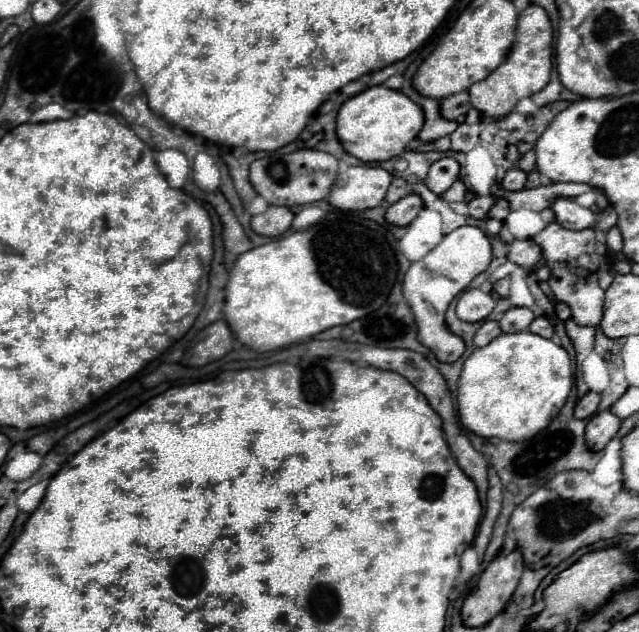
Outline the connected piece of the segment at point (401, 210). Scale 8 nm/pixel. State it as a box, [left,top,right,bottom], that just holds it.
[385,194,423,226]

